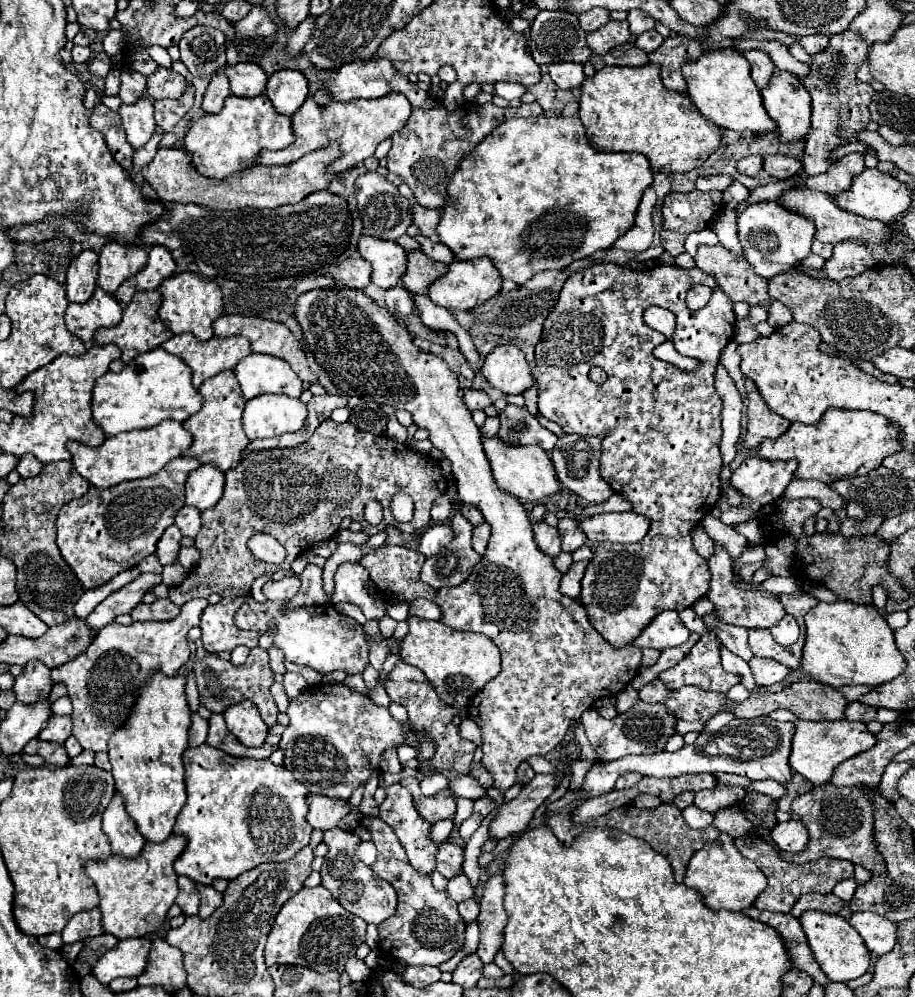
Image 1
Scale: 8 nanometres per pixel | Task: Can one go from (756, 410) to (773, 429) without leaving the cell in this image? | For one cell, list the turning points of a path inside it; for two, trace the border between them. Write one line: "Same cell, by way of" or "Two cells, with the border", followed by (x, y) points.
Same cell, by way of (766, 420)

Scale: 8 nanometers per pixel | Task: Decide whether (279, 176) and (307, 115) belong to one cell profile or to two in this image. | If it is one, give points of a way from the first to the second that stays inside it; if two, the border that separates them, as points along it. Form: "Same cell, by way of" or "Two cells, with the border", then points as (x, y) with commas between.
Two cells, with the border (255, 163), (266, 166), (289, 165), (289, 163), (301, 159), (307, 153), (311, 153), (311, 151), (328, 147), (334, 142), (338, 144)

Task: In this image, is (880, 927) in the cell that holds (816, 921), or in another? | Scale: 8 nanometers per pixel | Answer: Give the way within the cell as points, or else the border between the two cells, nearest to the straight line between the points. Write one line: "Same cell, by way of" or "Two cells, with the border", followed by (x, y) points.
Two cells, with the border (848, 921), (857, 930), (857, 933), (861, 935), (863, 941), (865, 941), (866, 943), (866, 946), (869, 948), (869, 951), (872, 953)

